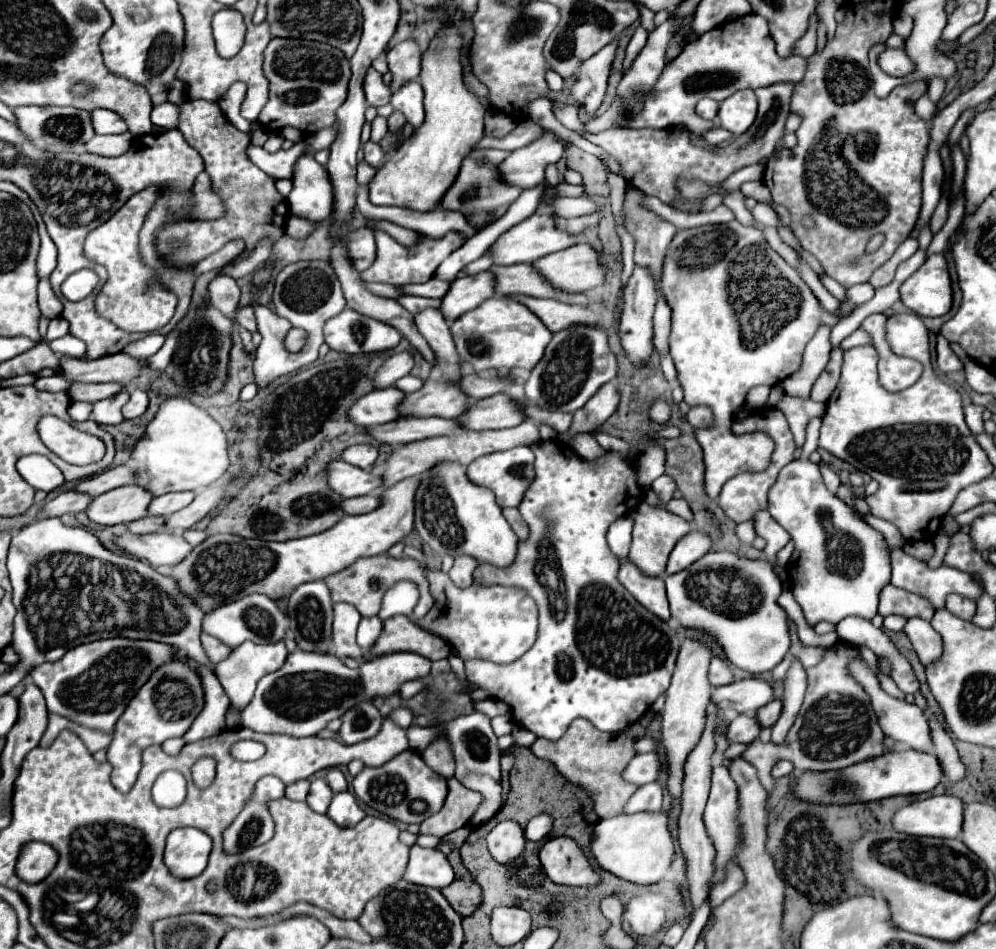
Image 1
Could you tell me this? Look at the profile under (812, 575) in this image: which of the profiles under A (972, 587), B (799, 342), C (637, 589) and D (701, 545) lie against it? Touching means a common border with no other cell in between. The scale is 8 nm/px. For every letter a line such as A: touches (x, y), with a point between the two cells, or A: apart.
A: touches (889, 563)
B: touches (775, 481)
C: apart
D: apart

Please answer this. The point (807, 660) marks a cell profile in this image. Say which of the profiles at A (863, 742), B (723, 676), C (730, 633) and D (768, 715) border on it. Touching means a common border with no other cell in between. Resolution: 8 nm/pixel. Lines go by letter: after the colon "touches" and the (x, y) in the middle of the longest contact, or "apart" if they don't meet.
A: touches (820, 661)
B: apart
C: touches (789, 633)
D: apart

